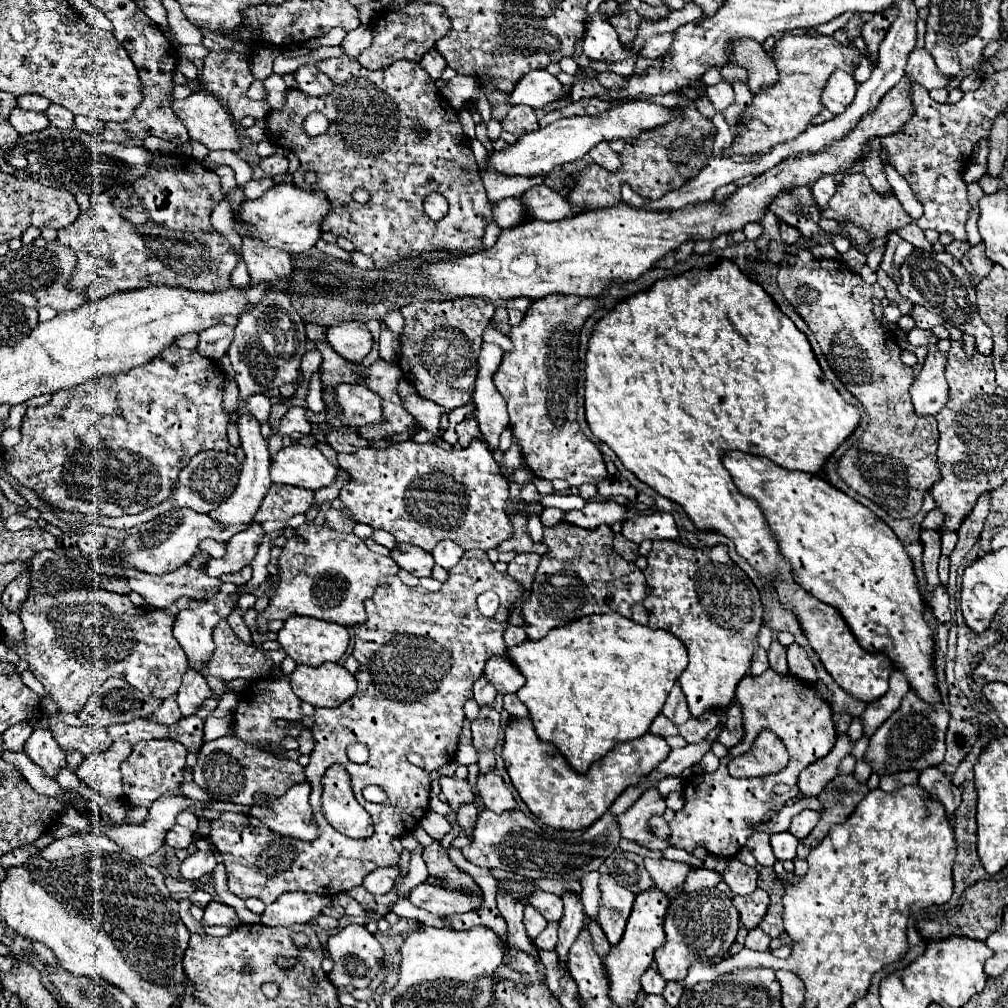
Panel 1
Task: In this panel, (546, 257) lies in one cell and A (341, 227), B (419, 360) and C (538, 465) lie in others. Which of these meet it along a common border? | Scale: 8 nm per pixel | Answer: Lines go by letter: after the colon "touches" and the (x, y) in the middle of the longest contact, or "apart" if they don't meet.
A: touches (470, 252)
B: touches (479, 297)
C: touches (567, 294)

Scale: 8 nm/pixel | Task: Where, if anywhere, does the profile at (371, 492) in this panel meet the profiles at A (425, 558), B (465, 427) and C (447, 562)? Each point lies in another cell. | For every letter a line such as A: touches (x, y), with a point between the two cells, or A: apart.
A: touches (415, 545)
B: touches (472, 441)
C: touches (452, 541)

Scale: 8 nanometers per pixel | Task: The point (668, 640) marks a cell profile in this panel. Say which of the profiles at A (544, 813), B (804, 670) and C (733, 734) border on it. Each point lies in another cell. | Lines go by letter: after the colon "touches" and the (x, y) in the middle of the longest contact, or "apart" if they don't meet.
A: touches (566, 759)
B: apart
C: apart

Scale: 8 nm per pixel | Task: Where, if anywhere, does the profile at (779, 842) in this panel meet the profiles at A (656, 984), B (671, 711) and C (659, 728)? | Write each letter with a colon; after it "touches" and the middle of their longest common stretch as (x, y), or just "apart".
A: apart
B: apart
C: apart

